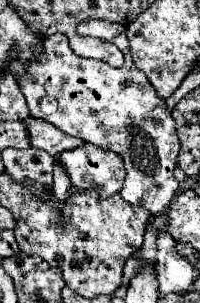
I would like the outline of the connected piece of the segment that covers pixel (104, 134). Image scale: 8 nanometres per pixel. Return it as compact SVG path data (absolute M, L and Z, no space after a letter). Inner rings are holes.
M90 20L90 22L82 22L78 26L78 34L104 38L104 40L116 44L124 54L124 66L112 68L110 64L106 64L102 60L84 60L84 58L76 56L72 52L72 48L68 46L68 38L64 34L54 34L54 36L44 38L42 40L44 50L38 56L28 60L26 74L22 78L18 78L20 90L28 102L28 108L30 108L30 116L42 118L42 120L54 124L68 136L76 136L84 142L96 144L96 146L102 146L106 150L114 150L116 154L120 154L124 160L126 172L128 172L124 186L120 190L120 196L134 206L146 208L152 216L162 214L170 206L170 202L178 190L178 180L172 176L172 170L176 166L180 142L178 142L178 136L174 130L172 114L164 108L164 100L158 98L158 94L154 94L154 86L150 86L148 78L134 66L130 50L128 50L128 38L126 38L124 24Z

